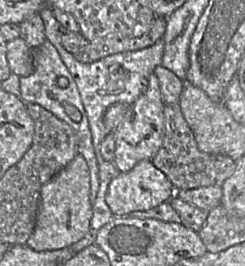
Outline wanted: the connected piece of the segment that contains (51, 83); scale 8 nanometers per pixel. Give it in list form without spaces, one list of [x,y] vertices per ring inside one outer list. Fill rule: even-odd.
[[[45,40],[41,46],[45,49],[43,74],[38,75],[37,77],[32,77],[28,80],[20,80],[20,98],[25,103],[38,104],[42,106],[46,110],[50,111],[54,116],[67,123],[74,130],[77,135],[78,153],[85,158],[90,171],[90,199],[93,204],[99,188],[99,165],[93,147],[92,133],[88,117],[85,113],[78,87],[72,75],[68,71],[68,68],[62,61],[57,49],[47,40]],[[60,77],[65,77],[68,80],[67,87],[60,88],[60,86],[57,85],[57,80]]]

